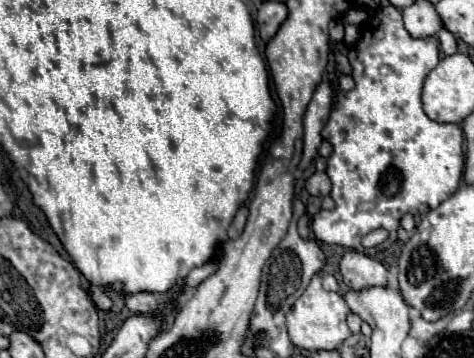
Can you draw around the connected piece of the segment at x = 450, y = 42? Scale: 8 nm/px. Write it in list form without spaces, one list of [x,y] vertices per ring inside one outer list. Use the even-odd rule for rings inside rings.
[[[446,27],[438,33],[438,39],[440,39],[440,49],[444,51],[444,55],[452,55],[458,51],[458,39],[454,33],[446,31]]]

